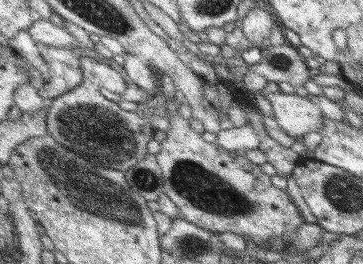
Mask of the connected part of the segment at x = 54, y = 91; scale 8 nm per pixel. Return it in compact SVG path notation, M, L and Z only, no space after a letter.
M40 44L45 62L48 63L50 80L40 88L44 98L53 100L78 88L85 81L85 72L82 68L82 57L86 50L53 47Z

